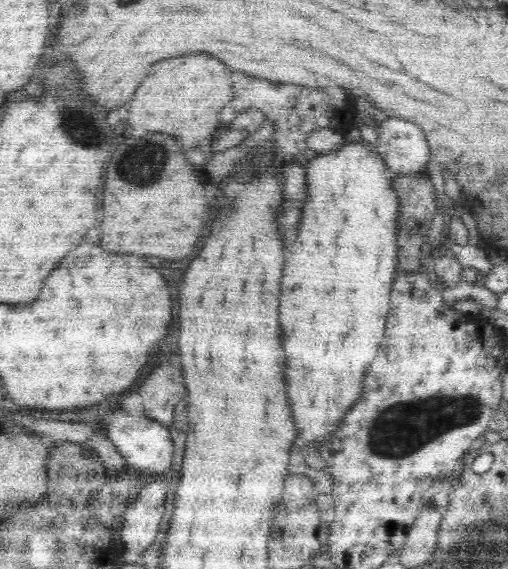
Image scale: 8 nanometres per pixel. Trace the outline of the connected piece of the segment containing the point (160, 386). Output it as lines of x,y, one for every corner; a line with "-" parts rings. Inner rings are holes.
160,363
140,385
138,389
142,396
146,417
159,421
167,428
172,425
174,406
184,397
184,377
180,367
172,363

